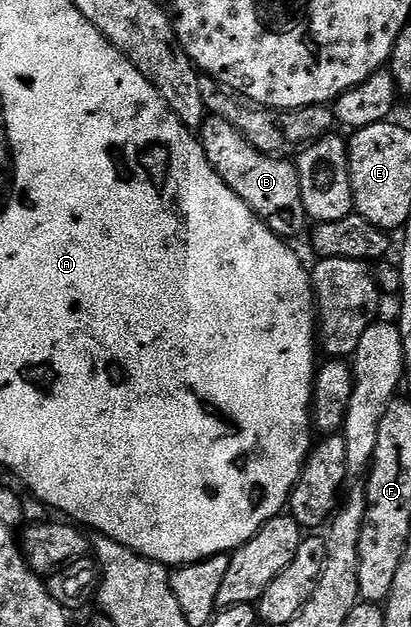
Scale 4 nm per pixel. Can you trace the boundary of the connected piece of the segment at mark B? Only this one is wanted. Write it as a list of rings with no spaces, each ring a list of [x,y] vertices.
[[[214,116],[204,117],[201,127],[201,141],[203,151],[211,167],[249,204],[249,208],[258,218],[263,219],[277,237],[292,240],[303,229],[309,226],[309,219],[305,212],[305,204],[301,204],[301,184],[295,171],[294,161],[283,156],[262,154],[233,124],[223,118]]]

